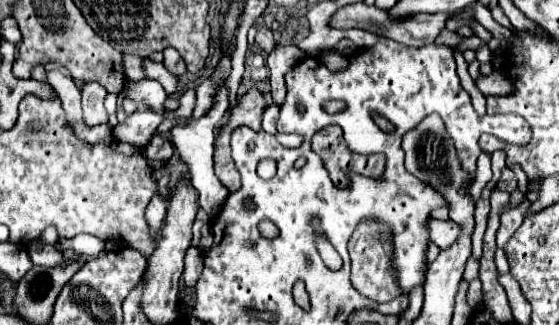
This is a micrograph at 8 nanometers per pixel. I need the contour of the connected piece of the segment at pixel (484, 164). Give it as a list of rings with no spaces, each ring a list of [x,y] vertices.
[[[482,152],[478,156],[478,162],[476,162],[476,178],[474,178],[474,184],[472,184],[472,198],[476,200],[482,192],[482,188],[486,186],[486,182],[492,178],[492,170],[490,170],[490,154]]]

